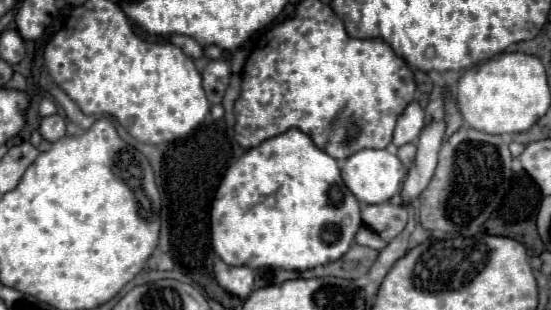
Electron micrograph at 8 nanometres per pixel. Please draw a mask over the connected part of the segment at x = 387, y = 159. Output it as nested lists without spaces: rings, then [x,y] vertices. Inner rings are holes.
[[[361,149],[355,155],[351,155],[345,167],[341,169],[341,177],[345,185],[361,205],[389,201],[401,189],[405,175],[407,175],[407,169],[403,167],[403,163],[397,159],[397,155],[389,153],[387,149]]]

